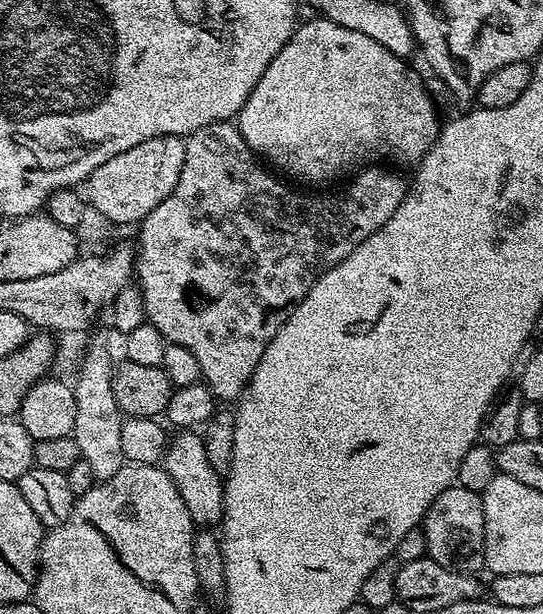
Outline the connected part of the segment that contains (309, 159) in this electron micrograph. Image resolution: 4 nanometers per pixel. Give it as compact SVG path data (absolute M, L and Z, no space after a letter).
M323 17L315 18L297 26L242 105L238 126L248 148L281 176L300 183L328 183L347 171L356 173L377 161L388 161L384 159L419 164L442 126L423 81L401 56L378 45L374 37Z

